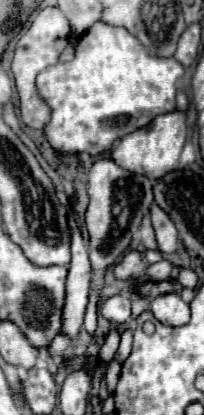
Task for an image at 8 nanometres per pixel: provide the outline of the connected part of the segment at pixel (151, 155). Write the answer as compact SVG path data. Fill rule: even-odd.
M174 110L168 114L156 116L146 130L136 130L124 136L118 142L118 146L114 146L114 150L110 152L110 160L128 172L146 176L148 180L160 180L168 172L176 170L184 142L186 142L186 114L180 110Z

